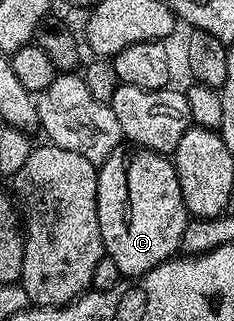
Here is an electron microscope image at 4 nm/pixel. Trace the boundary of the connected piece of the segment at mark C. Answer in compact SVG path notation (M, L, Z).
M121 146L109 154L96 174L98 194L98 226L102 230L105 257L114 260L121 277L139 278L145 276L154 266L173 259L180 252L182 230L186 230L190 213L182 198L182 186L178 186L176 165L163 152L135 147Z

